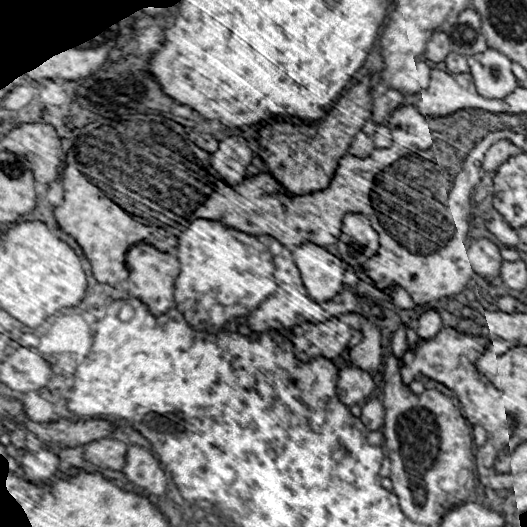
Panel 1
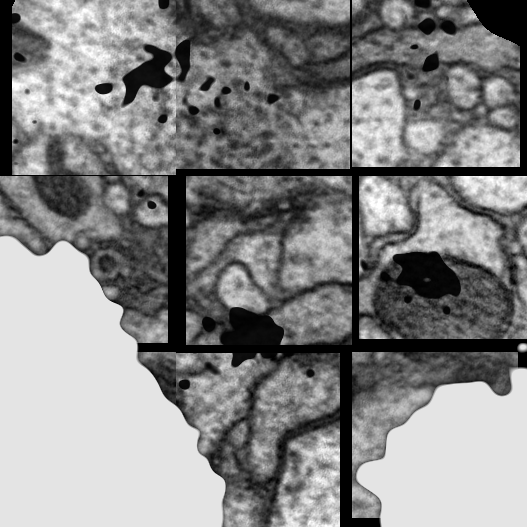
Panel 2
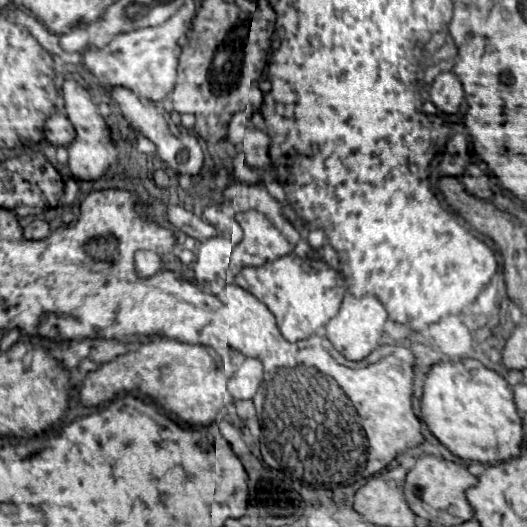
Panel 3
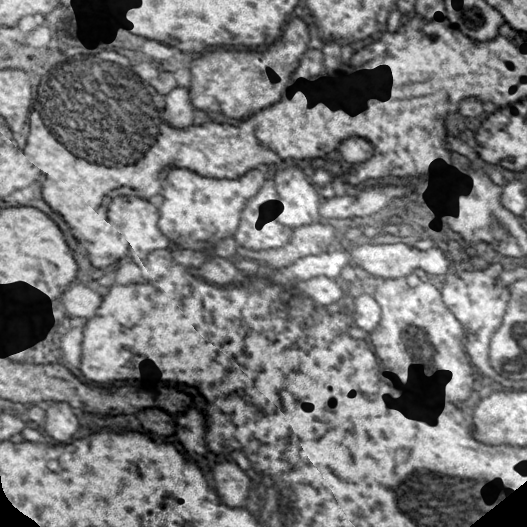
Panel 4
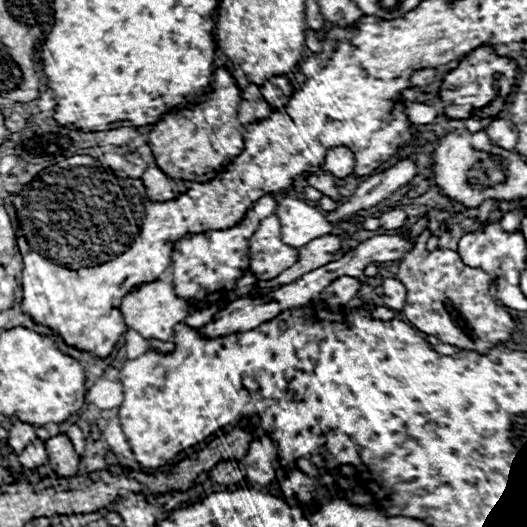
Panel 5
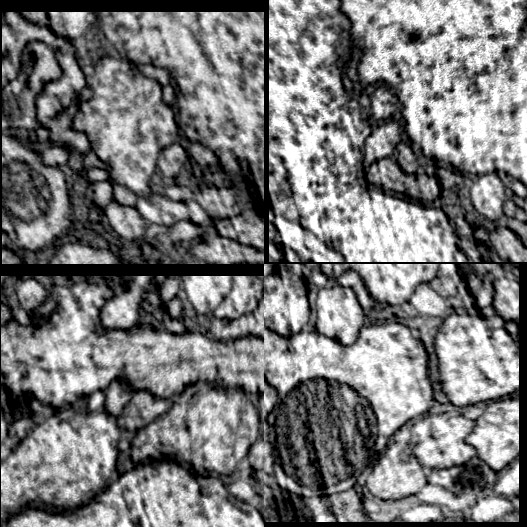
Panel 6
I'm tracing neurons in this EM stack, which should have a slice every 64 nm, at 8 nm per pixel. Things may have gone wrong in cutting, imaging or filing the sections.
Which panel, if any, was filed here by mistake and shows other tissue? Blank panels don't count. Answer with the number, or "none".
none

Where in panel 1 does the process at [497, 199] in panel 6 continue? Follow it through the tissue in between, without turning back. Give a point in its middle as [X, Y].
[39, 465]

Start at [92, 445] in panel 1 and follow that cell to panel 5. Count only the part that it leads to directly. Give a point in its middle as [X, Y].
[226, 473]

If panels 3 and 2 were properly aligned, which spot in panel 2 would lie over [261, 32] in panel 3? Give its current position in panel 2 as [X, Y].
[85, 164]

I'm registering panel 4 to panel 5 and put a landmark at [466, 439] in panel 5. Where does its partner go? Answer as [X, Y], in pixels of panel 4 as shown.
[358, 469]

